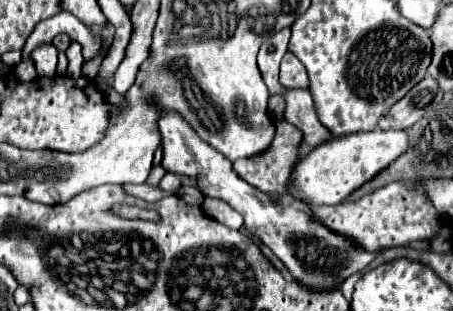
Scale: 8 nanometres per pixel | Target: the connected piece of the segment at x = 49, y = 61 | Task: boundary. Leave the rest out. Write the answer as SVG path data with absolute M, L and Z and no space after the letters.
M52 43L34 49L32 59L34 59L34 65L36 65L39 77L53 77L56 75L58 50Z

